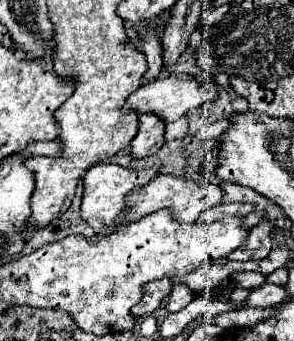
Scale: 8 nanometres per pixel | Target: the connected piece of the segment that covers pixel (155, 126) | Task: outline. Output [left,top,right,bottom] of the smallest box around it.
[130,114,164,160]

